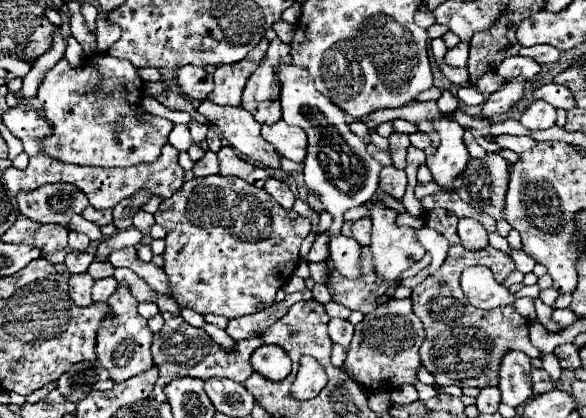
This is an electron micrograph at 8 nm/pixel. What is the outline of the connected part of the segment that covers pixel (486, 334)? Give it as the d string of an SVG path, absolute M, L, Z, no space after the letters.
M447 209L429 211L425 225L439 231L449 241L447 261L419 283L413 293L413 313L423 321L425 341L421 345L423 367L435 375L437 385L457 385L457 387L485 387L497 385L499 381L499 361L503 351L519 349L529 357L539 357L539 349L529 341L529 321L521 317L515 309L477 309L467 303L467 297L461 291L459 277L471 265L485 265L493 271L495 279L503 283L509 273L515 271L515 263L503 251L487 245L483 251L467 251L459 243L457 235L457 217Z

